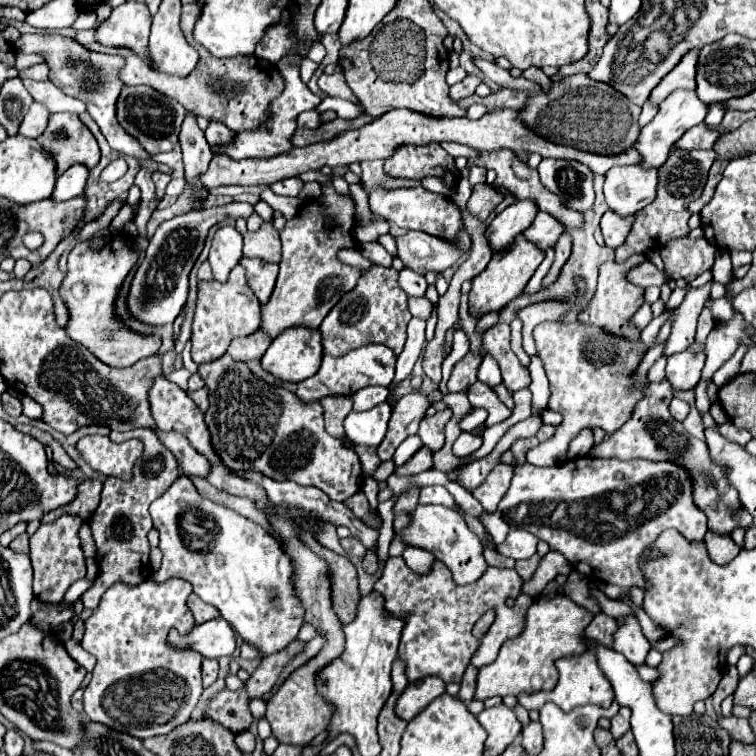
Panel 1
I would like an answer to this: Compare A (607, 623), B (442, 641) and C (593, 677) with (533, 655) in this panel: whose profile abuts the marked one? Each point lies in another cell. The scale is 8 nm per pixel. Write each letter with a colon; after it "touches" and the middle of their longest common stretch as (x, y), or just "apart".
A: touches (586, 627)
B: touches (524, 621)
C: touches (558, 675)

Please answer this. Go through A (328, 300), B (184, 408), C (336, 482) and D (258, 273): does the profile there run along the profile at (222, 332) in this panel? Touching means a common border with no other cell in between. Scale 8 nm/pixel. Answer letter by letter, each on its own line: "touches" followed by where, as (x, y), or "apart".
A: touches (260, 316)
B: apart
C: touches (213, 359)
D: touches (249, 284)

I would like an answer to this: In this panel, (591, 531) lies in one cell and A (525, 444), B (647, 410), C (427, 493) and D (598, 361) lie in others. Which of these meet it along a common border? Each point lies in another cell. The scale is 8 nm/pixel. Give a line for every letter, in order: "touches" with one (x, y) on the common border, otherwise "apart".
A: touches (515, 459)
B: touches (663, 461)
C: touches (446, 490)
D: touches (546, 466)

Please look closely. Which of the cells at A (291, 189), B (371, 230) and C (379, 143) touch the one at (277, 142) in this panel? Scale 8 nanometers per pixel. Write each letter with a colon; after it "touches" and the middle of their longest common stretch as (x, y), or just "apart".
A: apart
B: apart
C: touches (252, 158)

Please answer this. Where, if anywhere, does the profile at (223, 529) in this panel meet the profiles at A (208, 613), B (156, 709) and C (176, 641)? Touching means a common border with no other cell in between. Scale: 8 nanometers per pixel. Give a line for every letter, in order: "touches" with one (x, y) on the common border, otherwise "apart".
A: touches (206, 603)
B: touches (176, 578)
C: touches (228, 623)

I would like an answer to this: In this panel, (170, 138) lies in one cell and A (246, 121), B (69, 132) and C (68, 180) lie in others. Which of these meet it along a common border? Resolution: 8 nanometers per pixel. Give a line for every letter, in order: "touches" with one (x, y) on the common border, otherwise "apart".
A: touches (160, 92)
B: apart
C: apart

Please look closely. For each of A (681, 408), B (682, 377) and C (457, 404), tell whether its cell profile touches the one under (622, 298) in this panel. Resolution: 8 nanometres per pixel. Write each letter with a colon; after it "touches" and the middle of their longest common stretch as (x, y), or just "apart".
A: apart
B: apart
C: apart

